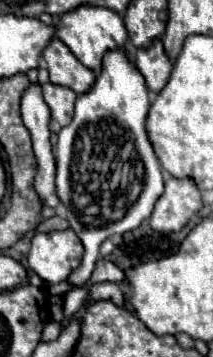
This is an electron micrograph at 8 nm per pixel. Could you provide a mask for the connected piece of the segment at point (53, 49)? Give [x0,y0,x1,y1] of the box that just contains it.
[43,38,95,94]

